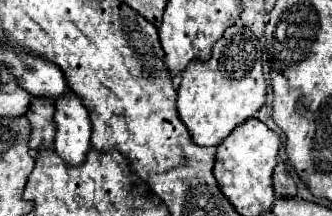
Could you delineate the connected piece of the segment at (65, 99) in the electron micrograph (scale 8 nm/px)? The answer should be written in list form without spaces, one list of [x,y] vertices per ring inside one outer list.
[[[66,91],[62,97],[58,97],[54,107],[54,149],[68,165],[80,165],[86,159],[86,151],[90,149],[92,123],[88,109],[74,91]]]

